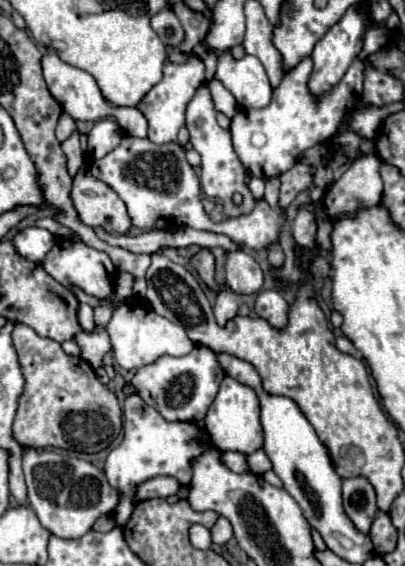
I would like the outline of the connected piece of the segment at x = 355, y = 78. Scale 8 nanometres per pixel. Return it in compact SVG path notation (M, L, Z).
M304 58L284 74L280 86L272 90L272 100L266 108L238 110L238 114L230 122L230 134L232 146L246 174L256 178L264 178L264 174L266 178L280 176L300 160L302 152L316 146L318 142L328 140L336 132L338 124L356 110L354 102L362 96L364 66L364 62L354 60L352 66L346 70L344 78L340 80L340 84L332 88L330 94L320 98L320 102L314 102L314 96L308 94L306 88L306 82L312 72L312 58Z

